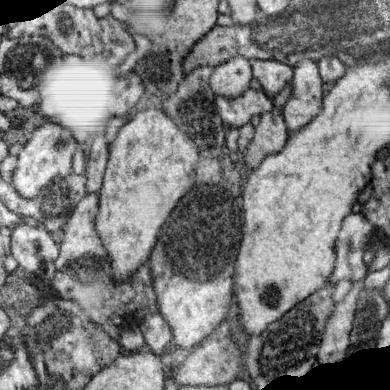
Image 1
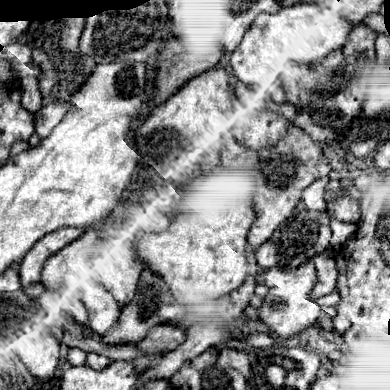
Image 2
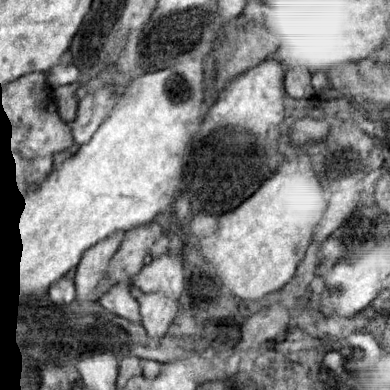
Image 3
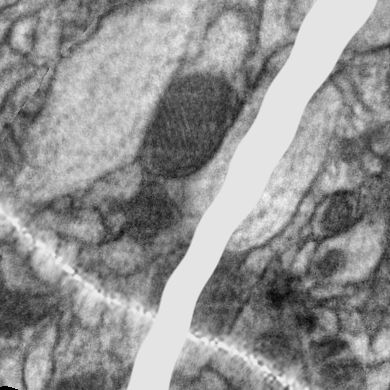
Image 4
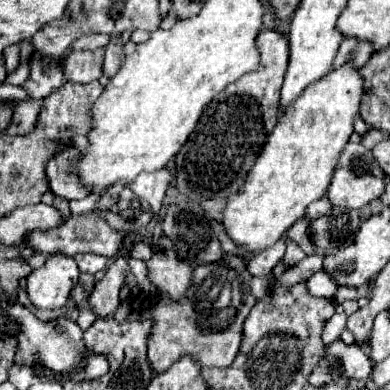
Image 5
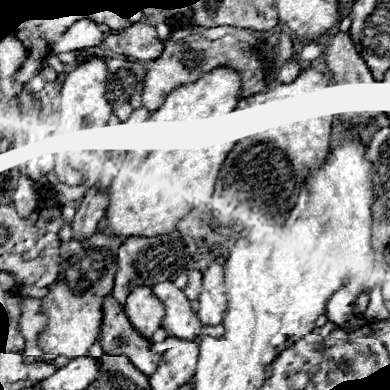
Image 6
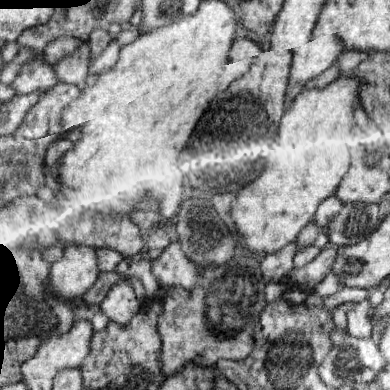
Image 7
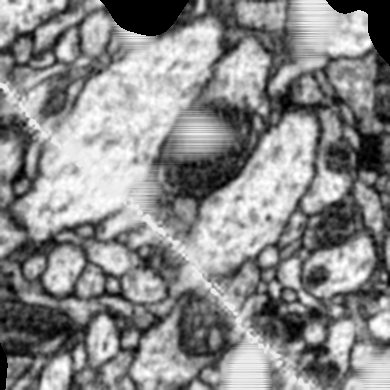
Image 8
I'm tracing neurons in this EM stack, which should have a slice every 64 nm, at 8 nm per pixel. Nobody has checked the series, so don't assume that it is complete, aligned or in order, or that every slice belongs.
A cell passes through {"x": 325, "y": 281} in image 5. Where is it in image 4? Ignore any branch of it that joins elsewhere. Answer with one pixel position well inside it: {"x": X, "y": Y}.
{"x": 302, "y": 285}

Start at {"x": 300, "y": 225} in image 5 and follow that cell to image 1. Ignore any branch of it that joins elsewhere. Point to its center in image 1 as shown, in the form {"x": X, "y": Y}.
{"x": 110, "y": 127}

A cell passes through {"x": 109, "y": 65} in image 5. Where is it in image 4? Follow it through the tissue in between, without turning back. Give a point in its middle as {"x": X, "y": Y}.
{"x": 71, "y": 9}

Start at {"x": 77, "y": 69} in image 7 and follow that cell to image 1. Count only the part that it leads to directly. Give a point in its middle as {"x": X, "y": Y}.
{"x": 334, "y": 344}

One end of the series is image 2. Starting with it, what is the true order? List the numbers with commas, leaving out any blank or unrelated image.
2, 3, 1, 6, 8, 4, 7, 5

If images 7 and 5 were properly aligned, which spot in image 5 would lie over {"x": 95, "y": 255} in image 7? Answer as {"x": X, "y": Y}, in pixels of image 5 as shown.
{"x": 77, "y": 261}

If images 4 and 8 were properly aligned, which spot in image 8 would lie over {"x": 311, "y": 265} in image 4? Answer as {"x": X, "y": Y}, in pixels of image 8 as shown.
{"x": 305, "y": 274}

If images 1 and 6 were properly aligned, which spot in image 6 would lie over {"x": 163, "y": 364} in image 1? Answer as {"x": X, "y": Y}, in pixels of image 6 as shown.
{"x": 316, "y": 51}

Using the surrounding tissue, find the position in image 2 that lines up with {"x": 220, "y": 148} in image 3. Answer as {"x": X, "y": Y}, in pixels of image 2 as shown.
{"x": 163, "y": 147}

